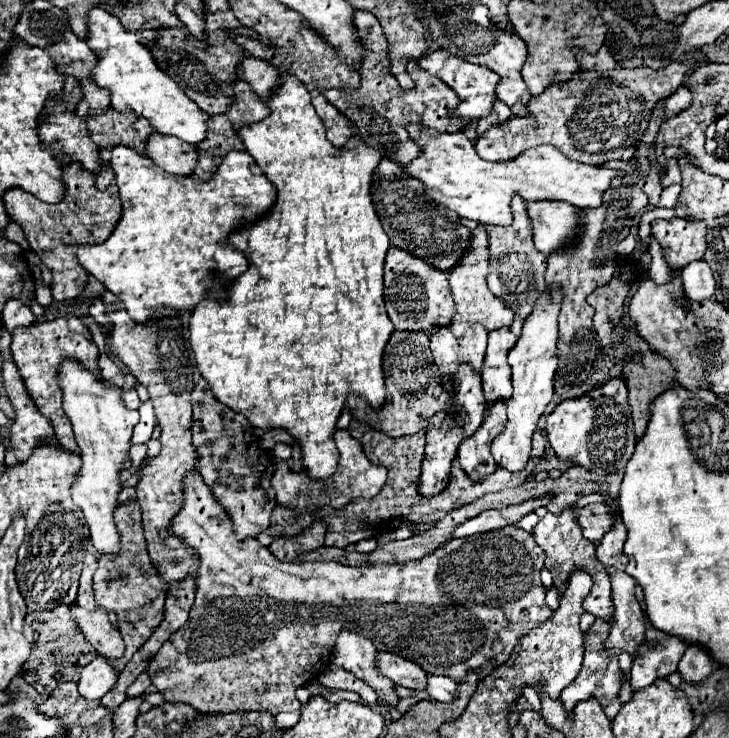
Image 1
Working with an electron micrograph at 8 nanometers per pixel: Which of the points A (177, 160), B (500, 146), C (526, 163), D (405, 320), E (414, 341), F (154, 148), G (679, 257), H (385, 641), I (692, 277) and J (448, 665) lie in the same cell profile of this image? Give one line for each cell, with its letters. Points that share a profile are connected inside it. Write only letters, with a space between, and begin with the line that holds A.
A F
B
C
D
E
G
H J
I

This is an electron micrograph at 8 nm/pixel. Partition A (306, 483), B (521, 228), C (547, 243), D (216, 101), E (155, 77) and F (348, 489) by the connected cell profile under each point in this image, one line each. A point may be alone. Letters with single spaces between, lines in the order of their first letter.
A F
B
C
D
E

